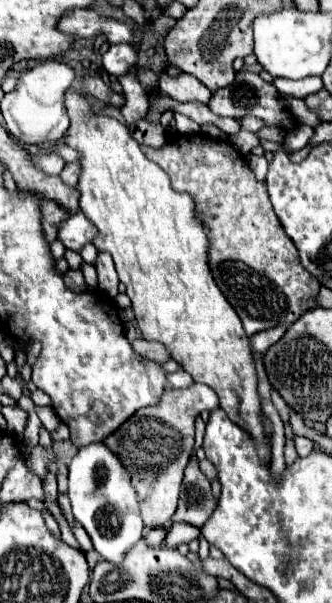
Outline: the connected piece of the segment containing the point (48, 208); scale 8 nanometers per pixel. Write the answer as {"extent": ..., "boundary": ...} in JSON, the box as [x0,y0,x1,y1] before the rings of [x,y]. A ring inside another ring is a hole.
{"extent":[41,199,71,241],"boundary":[[[49,199],[43,201],[41,213],[43,213],[43,229],[45,229],[47,241],[57,239],[59,225],[61,225],[67,217],[71,217],[71,213],[69,213],[67,209],[63,209],[61,205],[55,205],[55,201],[49,201]]]}

